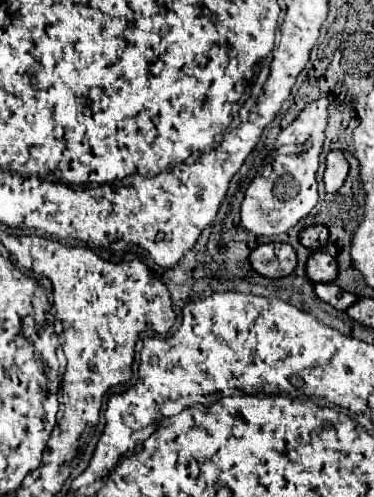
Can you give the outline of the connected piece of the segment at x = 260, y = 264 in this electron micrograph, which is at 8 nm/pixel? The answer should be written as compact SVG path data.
M264 243L252 251L250 263L262 277L278 279L296 269L298 257L290 243Z

